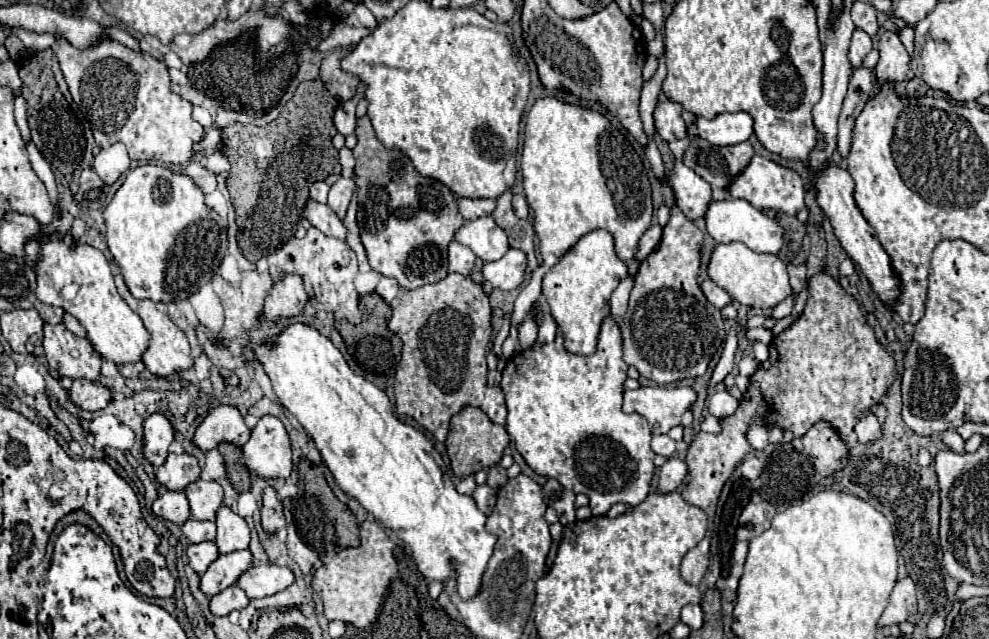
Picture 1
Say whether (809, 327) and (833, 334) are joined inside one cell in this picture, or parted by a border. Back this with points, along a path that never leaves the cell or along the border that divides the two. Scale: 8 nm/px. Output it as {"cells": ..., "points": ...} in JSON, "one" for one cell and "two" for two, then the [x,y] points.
{"cells":"one","points":[[815,331]]}

